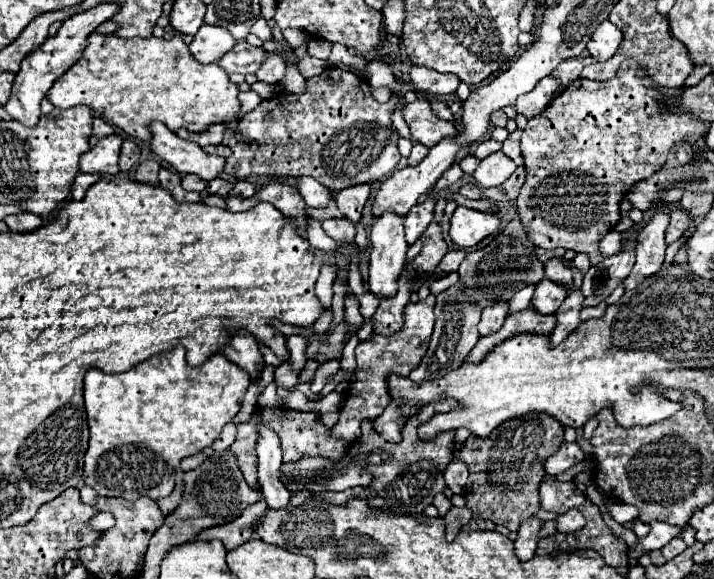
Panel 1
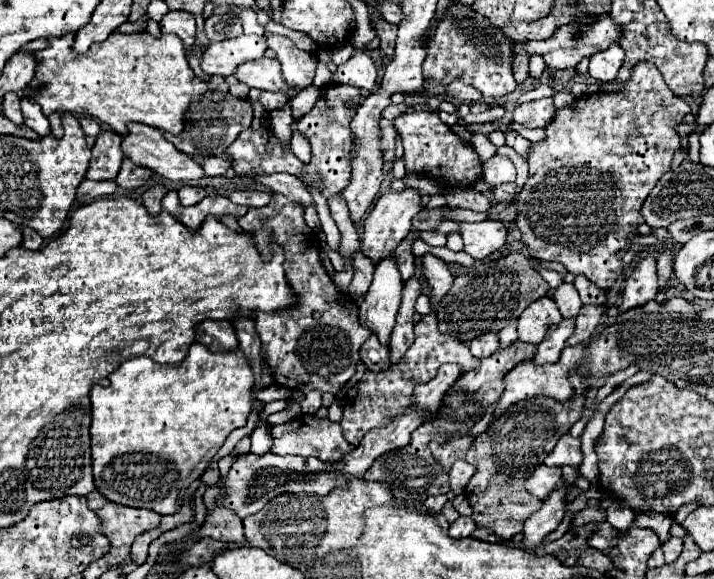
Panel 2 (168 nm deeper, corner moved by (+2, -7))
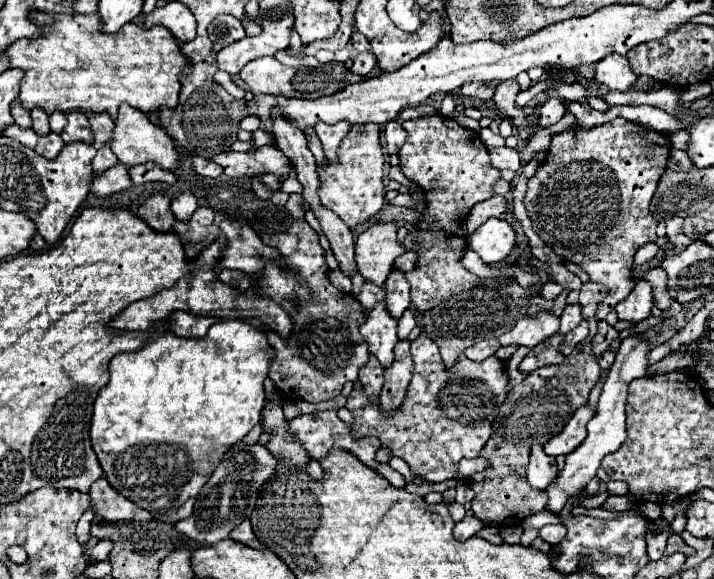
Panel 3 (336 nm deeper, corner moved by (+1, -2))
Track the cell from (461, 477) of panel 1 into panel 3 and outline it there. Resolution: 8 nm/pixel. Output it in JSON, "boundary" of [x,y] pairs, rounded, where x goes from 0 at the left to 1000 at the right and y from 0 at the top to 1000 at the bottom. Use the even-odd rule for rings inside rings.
{"boundary":[[[664,791],[664,794],[647,794],[641,805],[641,819],[650,826],[658,826],[667,815],[675,815],[683,808],[683,798],[678,791]]]}

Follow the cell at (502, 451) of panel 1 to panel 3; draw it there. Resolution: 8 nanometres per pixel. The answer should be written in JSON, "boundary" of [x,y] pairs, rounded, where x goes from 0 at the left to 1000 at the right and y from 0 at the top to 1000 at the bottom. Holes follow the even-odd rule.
{"boundary":[[[821,487],[812,497],[812,528],[815,546],[824,549],[826,580],[812,591],[798,615],[790,618],[787,632],[762,632],[751,642],[739,646],[731,663],[723,663],[709,694],[700,701],[700,715],[692,729],[689,756],[681,763],[678,777],[672,781],[689,805],[672,819],[655,826],[655,839],[667,850],[661,864],[664,891],[672,895],[678,905],[697,905],[697,908],[723,908],[734,895],[756,884],[765,877],[768,857],[762,846],[751,846],[737,832],[737,805],[739,805],[739,770],[745,763],[765,767],[773,753],[779,753],[801,722],[801,715],[824,694],[824,680],[832,663],[840,656],[840,632],[838,618],[829,611],[826,591],[835,577],[835,528],[846,518],[846,494]]]}

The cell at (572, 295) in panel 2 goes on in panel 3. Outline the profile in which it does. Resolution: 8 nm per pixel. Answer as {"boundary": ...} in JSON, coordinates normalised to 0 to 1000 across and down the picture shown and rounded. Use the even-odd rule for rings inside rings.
{"boundary":[[[801,525],[801,528],[793,528],[787,546],[784,546],[784,577],[796,577],[798,570],[804,570],[812,556],[815,556],[815,542],[812,542],[812,528],[810,525]]]}

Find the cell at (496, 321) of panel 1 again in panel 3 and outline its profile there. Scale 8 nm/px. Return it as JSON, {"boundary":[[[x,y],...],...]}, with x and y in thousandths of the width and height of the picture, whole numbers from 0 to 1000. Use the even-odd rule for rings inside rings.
{"boundary":[[[675,587],[675,591],[664,594],[664,598],[658,598],[655,604],[650,604],[650,611],[653,611],[658,622],[675,625],[675,622],[681,622],[683,615],[692,615],[697,601],[700,601],[697,587]]]}

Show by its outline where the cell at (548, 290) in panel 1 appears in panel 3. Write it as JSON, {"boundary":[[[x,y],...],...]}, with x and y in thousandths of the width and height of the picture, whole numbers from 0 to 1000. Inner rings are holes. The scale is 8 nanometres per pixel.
{"boundary":[[[754,539],[751,549],[731,549],[723,556],[723,563],[697,584],[700,598],[739,598],[748,601],[773,577],[779,577],[784,566],[784,549],[773,546],[770,539]]]}

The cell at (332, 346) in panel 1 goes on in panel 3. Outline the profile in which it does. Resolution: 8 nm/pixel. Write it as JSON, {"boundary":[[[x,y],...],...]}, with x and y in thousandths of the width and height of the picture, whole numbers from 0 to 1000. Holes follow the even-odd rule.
{"boundary":[[[406,335],[401,359],[412,377],[406,401],[387,411],[370,408],[370,418],[389,428],[406,459],[392,463],[387,456],[375,456],[370,477],[359,484],[361,504],[367,511],[384,515],[412,549],[412,570],[403,587],[395,587],[387,573],[373,570],[375,591],[387,604],[378,632],[378,656],[401,687],[420,687],[443,698],[471,687],[485,660],[501,656],[504,632],[513,632],[518,611],[515,598],[510,598],[510,584],[504,584],[501,573],[510,556],[510,542],[504,535],[504,522],[499,522],[496,511],[471,501],[459,487],[454,432],[445,421],[443,401],[426,380],[423,339]]]}

